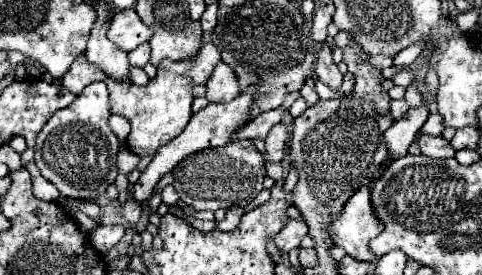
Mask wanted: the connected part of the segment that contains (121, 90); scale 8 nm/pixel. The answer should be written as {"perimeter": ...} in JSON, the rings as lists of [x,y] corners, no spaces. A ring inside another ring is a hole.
{"perimeter":[[[203,42],[201,50],[195,56],[191,56],[191,60],[181,60],[181,62],[163,60],[157,66],[157,76],[151,78],[147,86],[139,88],[139,86],[133,86],[127,82],[111,80],[101,70],[93,68],[85,60],[85,56],[81,56],[65,72],[63,86],[73,94],[81,94],[83,88],[89,86],[91,82],[99,82],[99,80],[105,82],[109,92],[111,112],[121,114],[131,122],[131,134],[127,136],[127,148],[131,148],[131,152],[137,156],[153,156],[159,146],[167,144],[169,140],[173,140],[175,136],[179,136],[183,132],[183,128],[187,126],[187,122],[191,118],[191,104],[193,104],[191,88],[205,84],[215,68],[215,64],[219,64],[219,62],[221,62],[221,56],[219,56],[219,50],[215,48],[215,44]]]}

